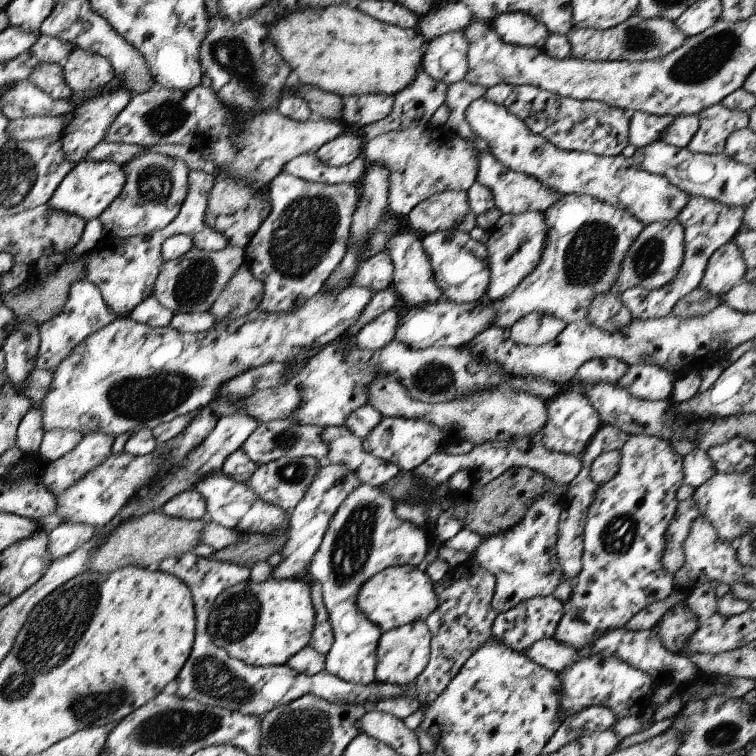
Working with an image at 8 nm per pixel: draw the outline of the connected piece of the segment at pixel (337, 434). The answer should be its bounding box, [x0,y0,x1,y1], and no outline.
[321,425,402,488]

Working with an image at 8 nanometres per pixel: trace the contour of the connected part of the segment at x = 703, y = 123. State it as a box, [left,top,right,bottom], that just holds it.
[686,102,749,154]

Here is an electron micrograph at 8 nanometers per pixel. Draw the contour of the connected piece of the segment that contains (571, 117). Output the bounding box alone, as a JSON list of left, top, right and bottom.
[485,84,630,157]

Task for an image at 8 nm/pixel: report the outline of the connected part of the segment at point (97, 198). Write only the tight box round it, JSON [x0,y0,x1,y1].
[47,160,126,222]

